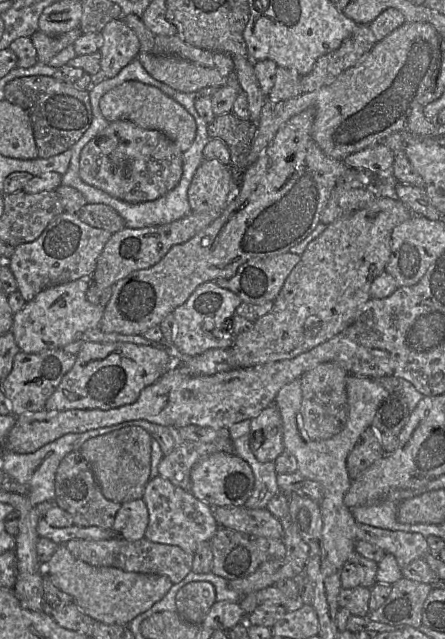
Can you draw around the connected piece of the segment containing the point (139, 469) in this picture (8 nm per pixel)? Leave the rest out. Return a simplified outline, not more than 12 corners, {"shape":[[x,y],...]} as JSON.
{"shape":[[128,426],[79,449],[105,498],[142,499],[152,436]]}

